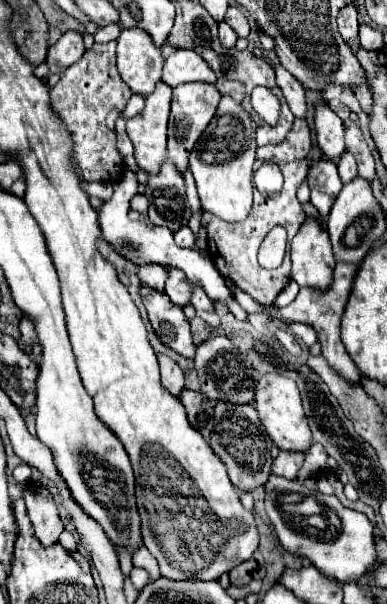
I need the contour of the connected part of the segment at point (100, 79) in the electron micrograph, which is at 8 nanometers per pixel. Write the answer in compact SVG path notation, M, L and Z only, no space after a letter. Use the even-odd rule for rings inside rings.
M116 42L94 44L86 50L84 56L62 74L58 84L50 90L50 96L52 106L60 112L60 118L74 138L74 158L82 178L104 184L116 182L124 170L124 162L116 150L116 134L106 126L106 116L112 110L122 112L132 96L132 90L120 80L116 68Z

